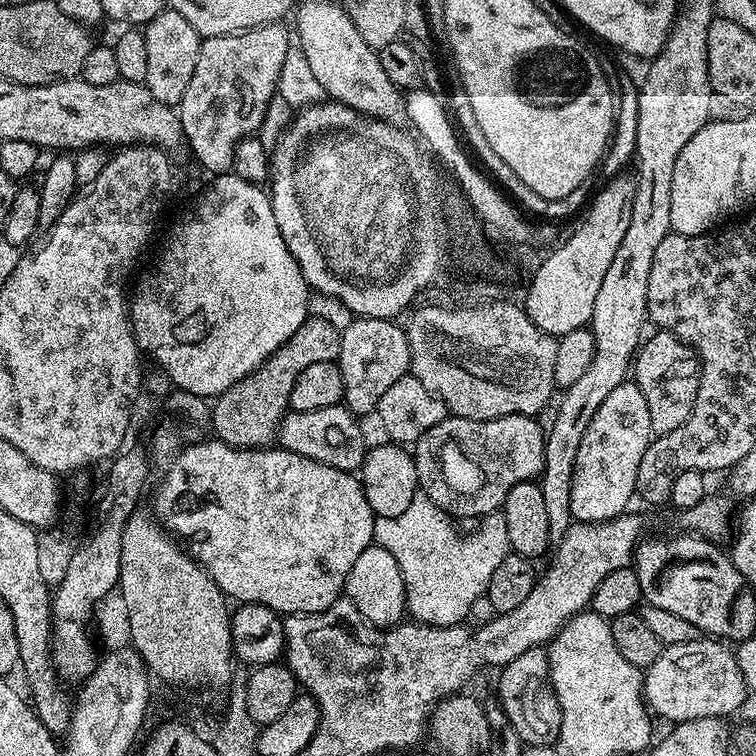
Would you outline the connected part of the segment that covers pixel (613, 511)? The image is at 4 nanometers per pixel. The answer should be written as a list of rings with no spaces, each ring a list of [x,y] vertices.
[[[634,382],[614,386],[602,401],[602,406],[598,406],[594,418],[590,418],[590,426],[586,426],[586,434],[582,434],[582,446],[578,446],[570,486],[573,521],[597,524],[625,515],[627,508],[624,507],[636,496],[642,454],[646,454],[653,439],[650,410],[646,407],[646,398],[642,398],[640,387]]]

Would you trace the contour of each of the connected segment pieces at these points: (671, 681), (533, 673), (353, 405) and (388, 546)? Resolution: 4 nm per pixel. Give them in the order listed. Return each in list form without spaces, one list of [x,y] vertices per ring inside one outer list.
[[[701,638],[694,642],[682,642],[682,646],[665,646],[662,654],[658,658],[658,662],[654,662],[643,673],[644,677],[644,702],[648,705],[651,715],[653,717],[661,716],[664,720],[672,720],[668,722],[679,722],[682,720],[697,720],[698,718],[714,718],[719,716],[721,718],[728,718],[731,712],[736,712],[744,704],[744,699],[750,696],[746,682],[742,678],[742,670],[738,670],[738,662],[736,661],[736,653],[727,643],[721,642],[716,638]]]
[[[543,647],[525,648],[514,658],[514,662],[499,669],[500,681],[496,684],[495,695],[500,701],[510,726],[525,745],[546,746],[556,744],[560,738],[560,707],[548,676],[548,653]]]
[[[357,316],[340,334],[339,365],[342,370],[344,387],[344,407],[352,411],[353,416],[375,413],[378,398],[398,382],[398,378],[409,375],[412,367],[410,342],[407,331],[396,325],[395,319],[383,320],[369,316]]]
[[[417,494],[414,502],[406,506],[406,511],[394,518],[379,518],[372,535],[375,543],[381,544],[390,554],[394,554],[394,562],[398,562],[400,573],[404,579],[406,594],[406,612],[415,623],[430,626],[450,626],[463,624],[469,618],[476,599],[483,597],[490,586],[490,578],[494,578],[494,570],[502,566],[502,562],[510,555],[508,535],[506,534],[506,518],[503,511],[492,510],[480,524],[480,529],[473,536],[460,537],[455,528],[453,517],[448,515],[431,501],[430,497]]]

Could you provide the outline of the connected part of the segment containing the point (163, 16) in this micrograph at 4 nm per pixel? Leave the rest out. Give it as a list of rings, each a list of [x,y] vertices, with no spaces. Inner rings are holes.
[[[165,7],[153,20],[143,25],[142,31],[146,38],[147,69],[144,87],[154,94],[158,102],[169,106],[179,105],[182,94],[186,94],[186,86],[190,86],[190,78],[194,78],[194,65],[198,63],[198,50],[201,36],[182,14]]]

